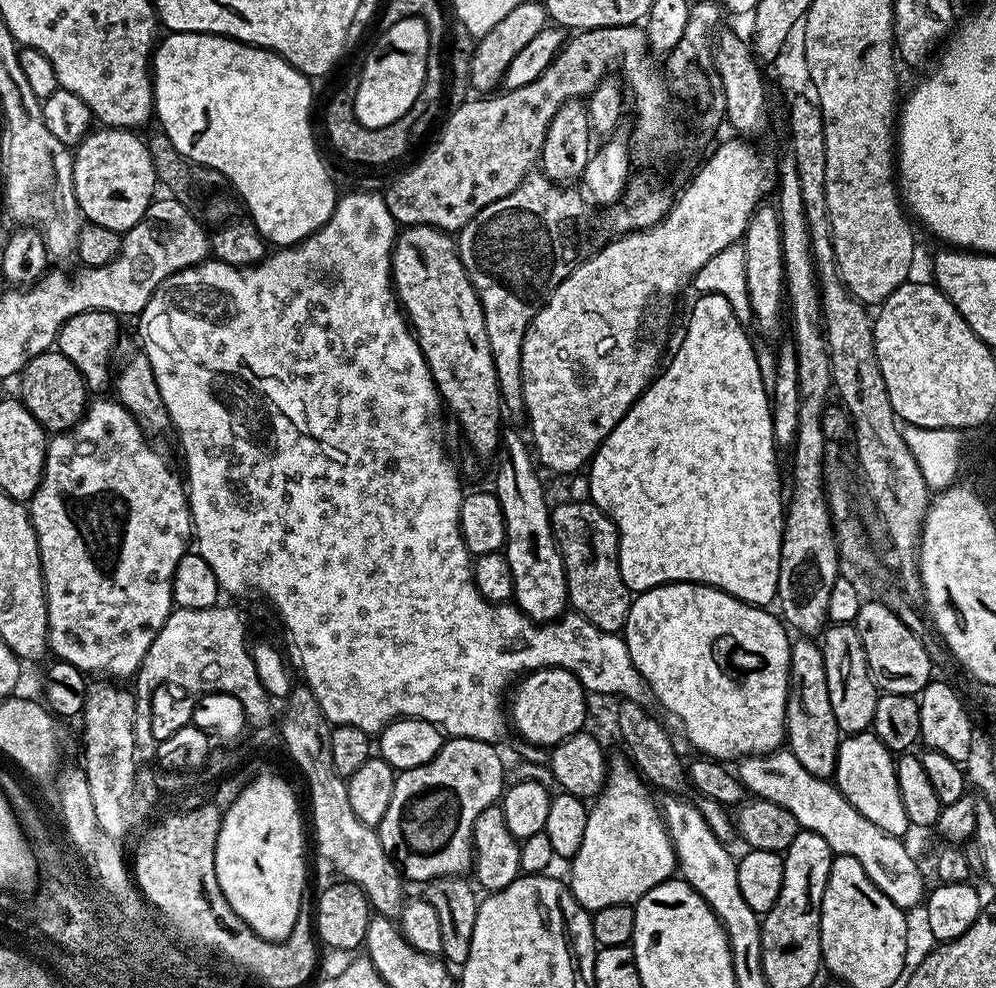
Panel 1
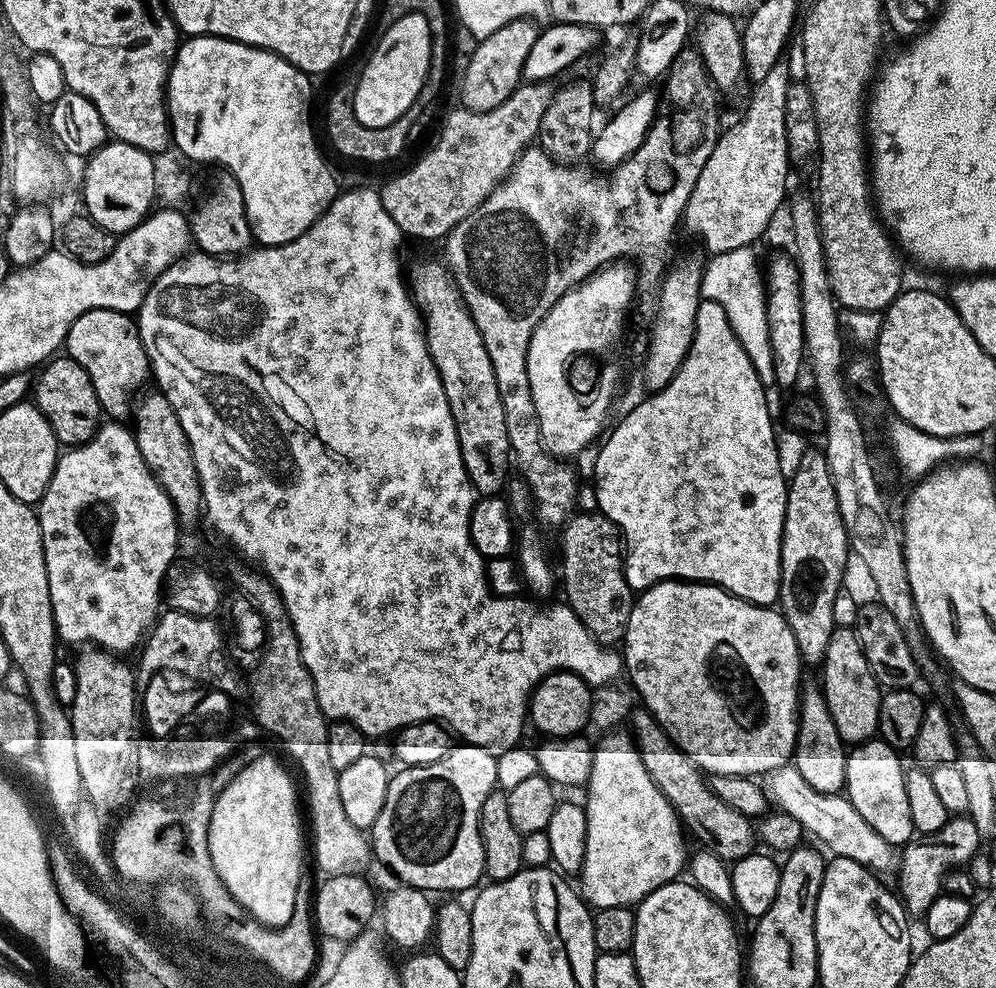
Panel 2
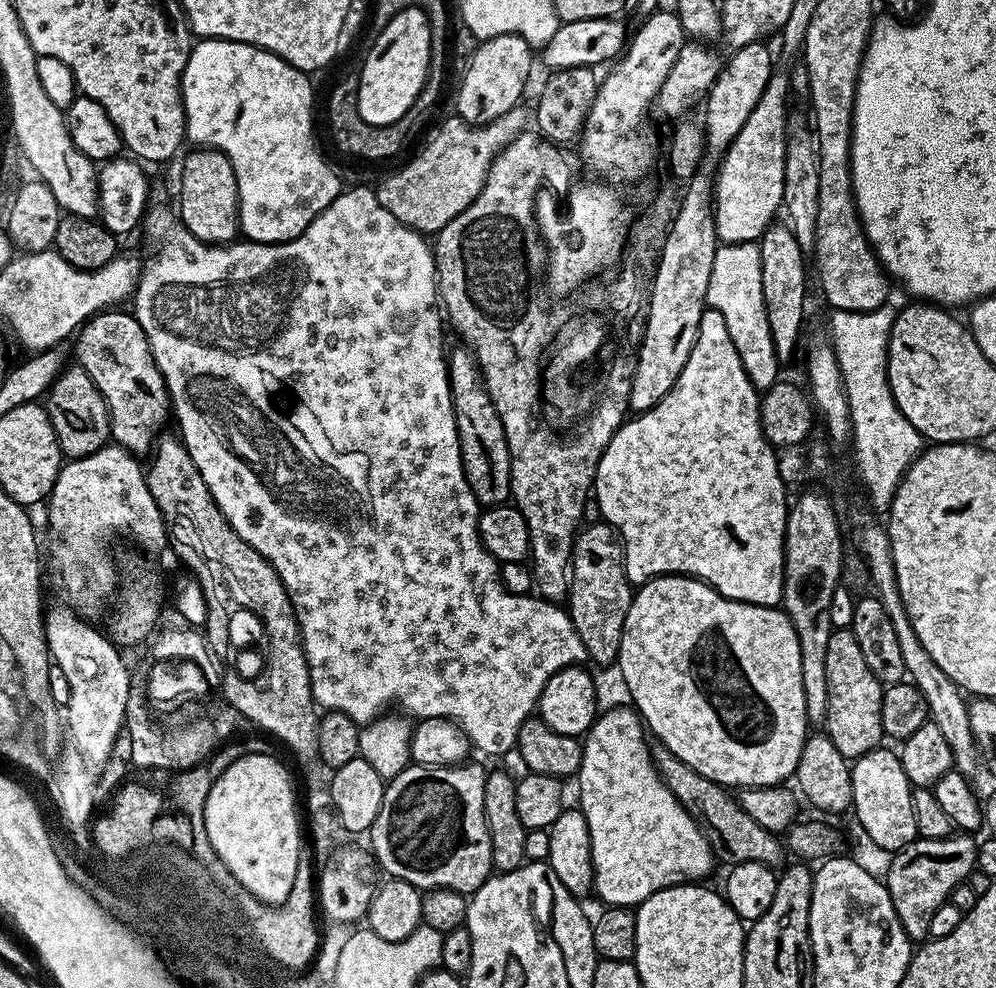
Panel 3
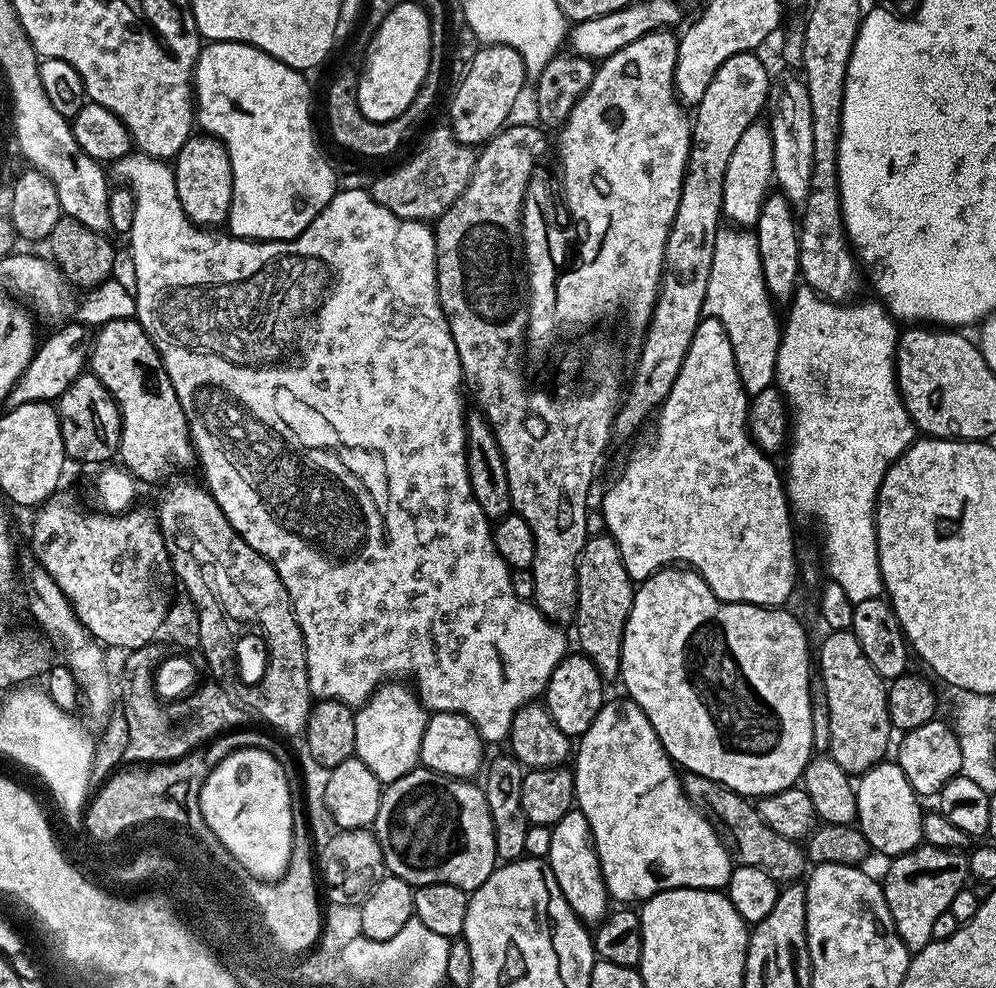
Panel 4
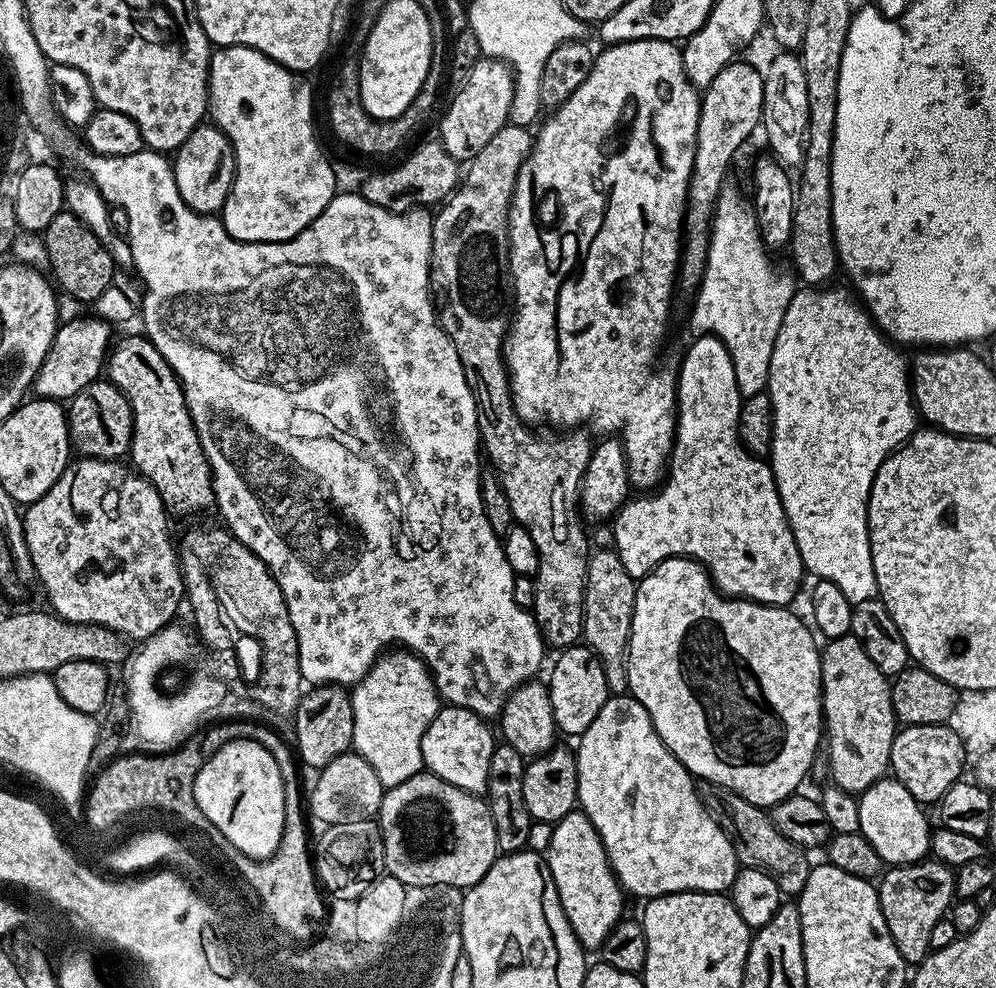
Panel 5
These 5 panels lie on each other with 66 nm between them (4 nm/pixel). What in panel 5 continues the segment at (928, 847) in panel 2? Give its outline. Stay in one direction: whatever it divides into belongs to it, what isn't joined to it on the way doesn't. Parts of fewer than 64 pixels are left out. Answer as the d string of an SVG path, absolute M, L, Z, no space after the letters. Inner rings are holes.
M935 858L919 860L917 864L898 864L889 867L879 877L878 891L890 938L898 946L905 965L921 964L930 951L930 934L934 925L949 915L956 896L956 873Z

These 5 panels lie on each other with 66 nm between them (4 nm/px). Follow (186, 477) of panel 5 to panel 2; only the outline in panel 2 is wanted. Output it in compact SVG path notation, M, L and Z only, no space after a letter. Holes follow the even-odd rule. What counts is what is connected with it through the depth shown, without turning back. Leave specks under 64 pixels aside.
M88 310L70 326L63 347L66 355L78 362L86 374L90 374L90 382L94 382L94 394L98 394L101 409L107 415L109 412L113 421L123 421L130 412L132 391L151 375L151 364L141 342L137 321L118 310Z

